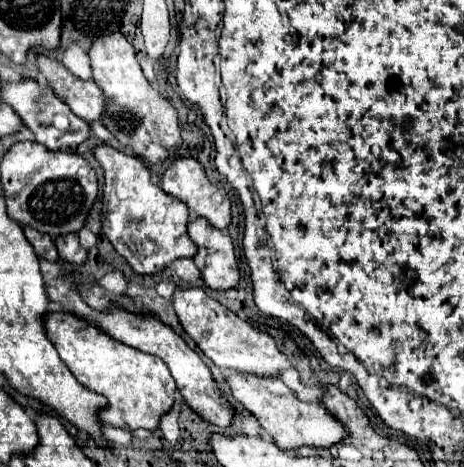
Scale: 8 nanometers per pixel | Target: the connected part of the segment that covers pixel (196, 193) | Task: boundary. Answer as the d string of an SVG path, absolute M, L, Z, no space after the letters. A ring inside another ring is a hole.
M181 157L175 159L173 165L165 171L165 175L161 177L161 187L175 199L183 201L197 217L207 219L213 227L219 229L227 229L231 225L231 201L229 199L217 199L215 193L219 193L219 189L207 179L203 165L193 159L193 157Z

